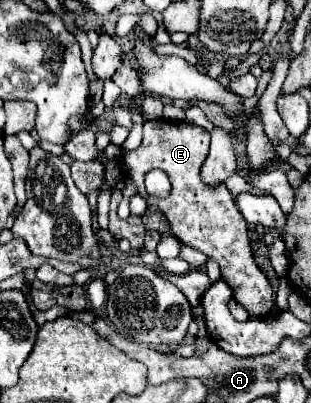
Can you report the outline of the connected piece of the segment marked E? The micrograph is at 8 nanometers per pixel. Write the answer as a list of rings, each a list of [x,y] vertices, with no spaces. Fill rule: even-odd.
[[[167,119],[145,121],[143,125],[143,141],[133,151],[121,153],[121,171],[125,179],[131,179],[137,185],[139,195],[147,201],[147,205],[155,205],[171,225],[173,235],[215,259],[221,267],[221,279],[231,287],[233,299],[237,299],[253,317],[267,315],[275,301],[273,289],[269,285],[267,275],[257,267],[251,239],[247,231],[247,221],[241,217],[229,189],[225,183],[207,185],[201,179],[201,165],[209,155],[209,131],[199,129],[189,123],[177,123]],[[151,169],[161,169],[169,175],[171,195],[167,199],[155,199],[145,191],[143,179]]]

